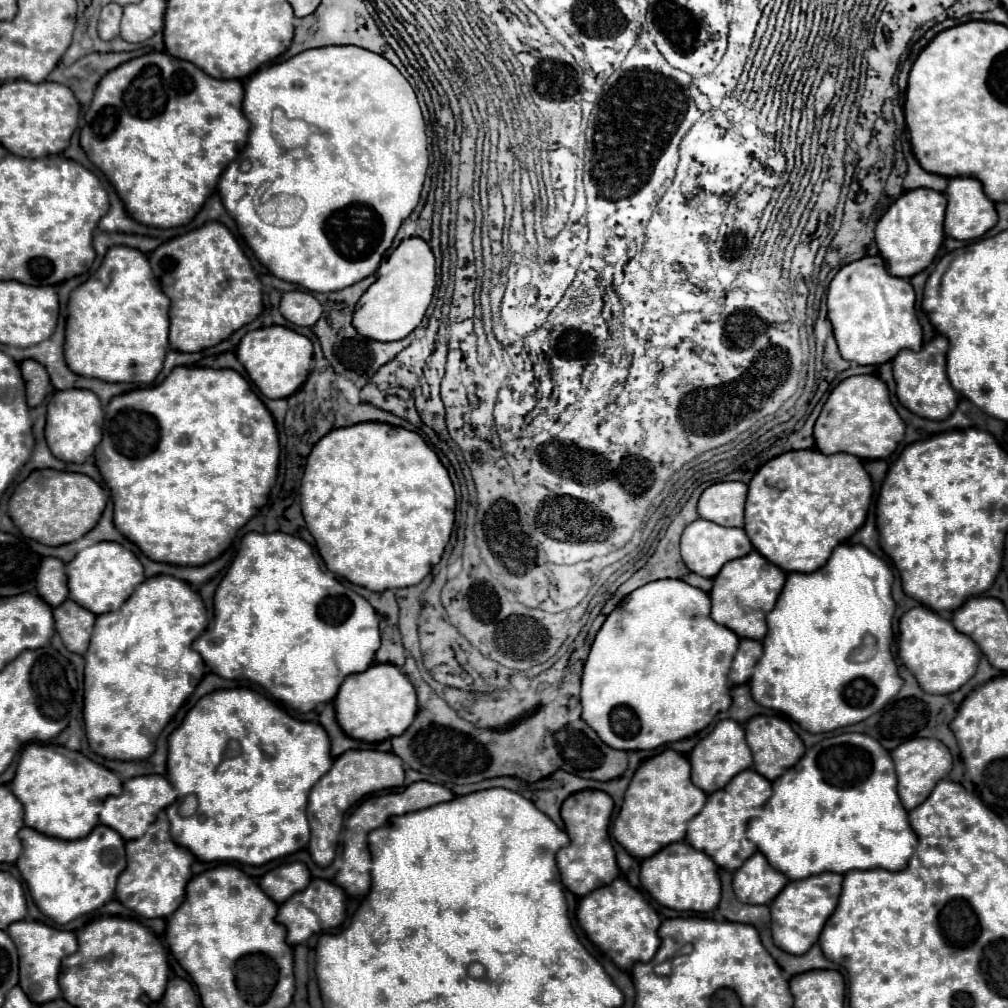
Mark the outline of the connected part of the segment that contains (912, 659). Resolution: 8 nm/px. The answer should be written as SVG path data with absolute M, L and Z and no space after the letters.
M922 605L906 611L900 617L898 657L916 677L920 689L930 695L950 695L958 691L974 673L980 661L980 649L970 637L958 633L954 625Z

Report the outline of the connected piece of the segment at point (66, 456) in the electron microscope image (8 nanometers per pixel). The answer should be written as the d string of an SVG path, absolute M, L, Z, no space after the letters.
M68 389L58 391L48 403L48 417L46 417L45 438L52 455L66 463L84 463L92 457L96 445L102 439L102 425L104 425L104 411L98 397L86 389Z

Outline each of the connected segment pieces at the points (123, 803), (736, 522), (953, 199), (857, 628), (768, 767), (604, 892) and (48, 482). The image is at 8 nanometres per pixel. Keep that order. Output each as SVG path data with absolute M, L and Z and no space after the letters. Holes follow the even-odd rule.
M144 775L144 777L128 779L124 783L122 795L108 797L104 801L102 811L100 811L100 823L102 825L110 825L110 829L118 831L124 841L138 839L138 837L142 837L146 833L148 825L156 819L158 811L166 809L168 805L172 805L176 801L176 799L170 797L170 793L172 793L172 785L162 775Z
M726 481L708 487L700 501L698 513L702 519L724 525L724 527L744 527L744 501L748 485L740 481Z
M954 177L946 189L946 221L944 233L958 241L970 241L990 231L998 213L994 203L984 195L982 183L970 177Z
M838 545L828 563L814 573L790 573L776 607L766 615L768 633L762 641L764 655L750 679L752 697L762 707L788 715L804 731L828 733L860 723L878 713L900 687L896 663L890 655L892 643L892 569L864 545ZM866 637L872 645L866 643Z
M758 715L758 717L752 717L744 725L744 729L746 729L746 741L748 741L752 755L754 755L754 769L770 781L778 779L786 769L790 769L790 765L796 765L798 759L802 757L802 753L806 751L802 739L794 733L790 723L782 717Z
M622 877L582 897L578 905L578 921L590 941L598 945L624 971L630 971L638 961L650 961L660 947L658 929L662 920L659 914L640 890L632 887Z
M42 469L32 471L30 477L16 487L8 503L8 515L22 535L42 545L58 547L84 537L100 521L108 496L107 490L88 475Z

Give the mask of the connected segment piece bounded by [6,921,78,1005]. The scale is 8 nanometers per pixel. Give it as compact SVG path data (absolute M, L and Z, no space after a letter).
M18 921L18 923L10 925L6 929L6 933L12 937L12 941L18 947L22 991L30 997L32 1003L38 1003L38 1005L56 999L60 995L60 987L58 987L60 961L78 949L74 933L54 929L54 927L48 927L38 921Z

